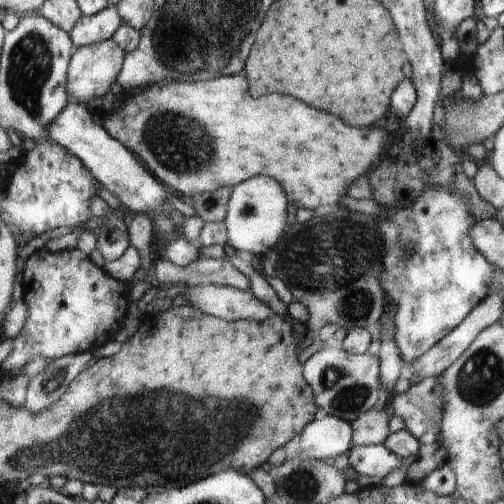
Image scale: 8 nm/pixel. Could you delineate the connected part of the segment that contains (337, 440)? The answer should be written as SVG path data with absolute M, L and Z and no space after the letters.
M330 415L310 421L302 429L298 457L325 461L348 452L353 441L352 429L348 421Z

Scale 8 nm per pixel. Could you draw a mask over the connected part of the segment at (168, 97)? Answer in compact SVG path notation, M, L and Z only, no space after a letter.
M226 76L226 78L216 78L216 80L212 80L212 82L178 82L178 80L172 80L172 79L164 79L163 81L154 83L153 85L146 86L146 89L142 89L140 93L132 92L130 96L128 96L127 101L125 102L125 105L123 108L121 108L118 112L110 112L108 115L105 115L102 126L108 130L109 134L112 134L112 136L115 136L128 148L129 150L132 150L138 158L140 158L140 161L144 163L144 166L148 168L148 172L150 174L154 174L156 178L158 178L159 181L163 182L164 184L168 184L168 186L172 186L174 190L178 190L182 192L182 194L188 196L189 198L189 205L193 206L194 209L196 209L196 212L198 215L200 215L200 212L198 212L198 208L196 208L196 202L198 202L198 198L202 196L202 194L206 194L210 191L217 191L218 189L224 188L224 187L237 187L242 184L242 181L246 181L246 178L252 178L252 176L256 176L256 174L270 174L270 178L278 178L278 182L282 182L282 186L286 186L286 194L290 194L290 198L294 198L294 202L290 200L291 203L294 203L294 206L296 208L308 208L308 210L316 210L316 208L320 208L320 206L324 206L324 202L326 204L334 204L334 202L338 202L344 194L346 194L346 188L348 188L348 184L350 182L354 182L356 180L356 176L360 176L360 174L364 174L370 166L372 166L372 162L380 156L380 152L382 152L382 146L384 146L384 142L386 142L386 132L384 130L378 130L378 128L370 128L370 130L366 130L366 128L362 128L362 130L356 130L356 128L350 128L350 126L346 126L340 118L336 118L336 116L330 116L330 114L326 114L326 112L320 112L320 110L314 110L314 108L310 108L310 106L306 106L304 102L300 102L300 100L294 100L292 96L284 96L284 94L270 94L270 96L260 96L260 98L252 98L250 94L248 94L248 86L246 86L246 80L242 78L242 76Z

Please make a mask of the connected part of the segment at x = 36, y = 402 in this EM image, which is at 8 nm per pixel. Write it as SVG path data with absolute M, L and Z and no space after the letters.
M93 350L56 358L47 370L31 379L26 407L38 414L58 404L92 358L97 358Z

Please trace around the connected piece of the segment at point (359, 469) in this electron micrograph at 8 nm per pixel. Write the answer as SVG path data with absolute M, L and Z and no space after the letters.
M382 444L355 446L350 450L348 462L364 483L376 483L396 470L402 460Z

